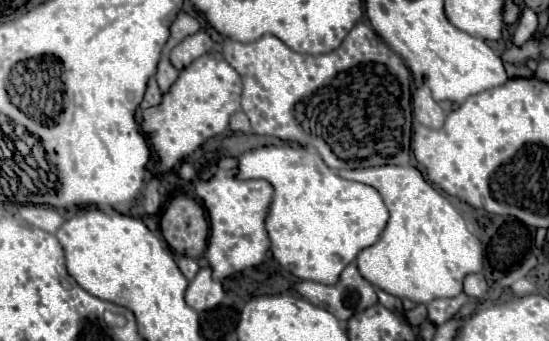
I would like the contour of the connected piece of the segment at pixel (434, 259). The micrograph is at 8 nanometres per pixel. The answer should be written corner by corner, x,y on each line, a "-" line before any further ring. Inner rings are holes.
380,165
368,169
340,169
338,175
378,189
390,211
390,219
380,241
364,249
356,259
358,271
374,287
400,299
428,305
440,297
460,295
464,277
468,273
480,273
480,241
468,231
462,215
452,207
452,203
438,193
416,167

